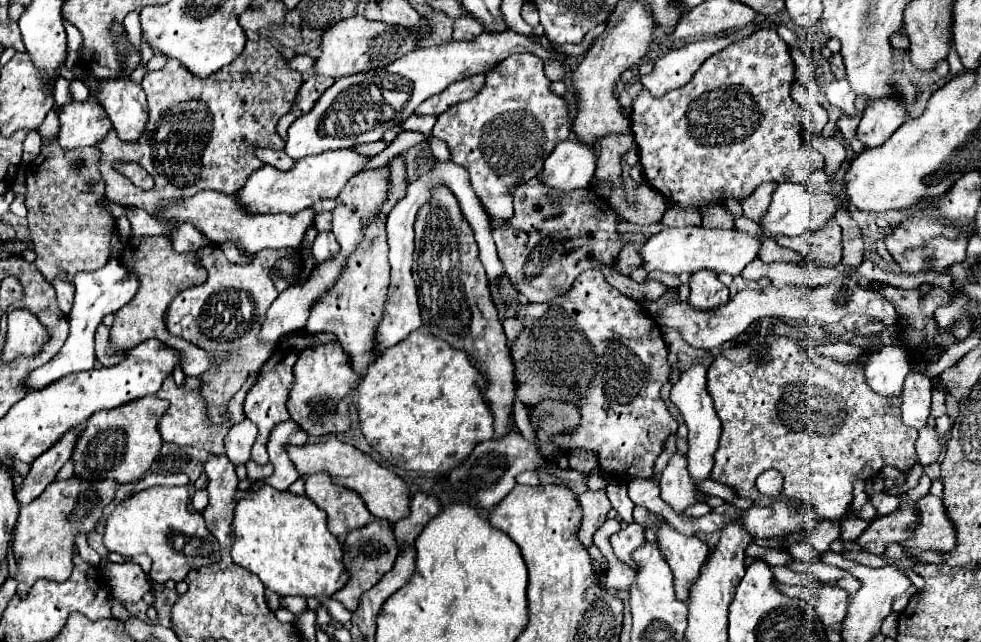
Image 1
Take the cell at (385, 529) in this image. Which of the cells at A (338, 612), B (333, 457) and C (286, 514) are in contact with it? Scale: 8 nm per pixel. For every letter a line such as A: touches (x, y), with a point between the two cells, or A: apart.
A: touches (342, 604)
B: touches (381, 518)
C: touches (345, 569)

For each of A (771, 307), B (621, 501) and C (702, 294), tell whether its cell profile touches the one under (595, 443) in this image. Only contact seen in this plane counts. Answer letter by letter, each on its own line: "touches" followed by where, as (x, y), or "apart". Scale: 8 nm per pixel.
A: touches (656, 321)
B: touches (620, 480)
C: apart

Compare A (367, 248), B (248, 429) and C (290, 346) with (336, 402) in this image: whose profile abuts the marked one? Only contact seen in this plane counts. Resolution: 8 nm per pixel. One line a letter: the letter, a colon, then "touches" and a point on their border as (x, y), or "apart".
A: touches (349, 358)
B: apart
C: touches (293, 374)

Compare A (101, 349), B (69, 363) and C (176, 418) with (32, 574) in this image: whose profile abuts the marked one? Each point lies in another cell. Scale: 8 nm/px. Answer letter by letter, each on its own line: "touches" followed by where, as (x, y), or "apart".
A: apart
B: apart
C: apart

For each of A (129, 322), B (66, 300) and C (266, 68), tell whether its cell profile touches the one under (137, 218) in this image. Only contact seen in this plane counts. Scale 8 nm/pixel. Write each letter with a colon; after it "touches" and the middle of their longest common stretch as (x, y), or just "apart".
A: touches (150, 235)
B: apart
C: touches (142, 210)

